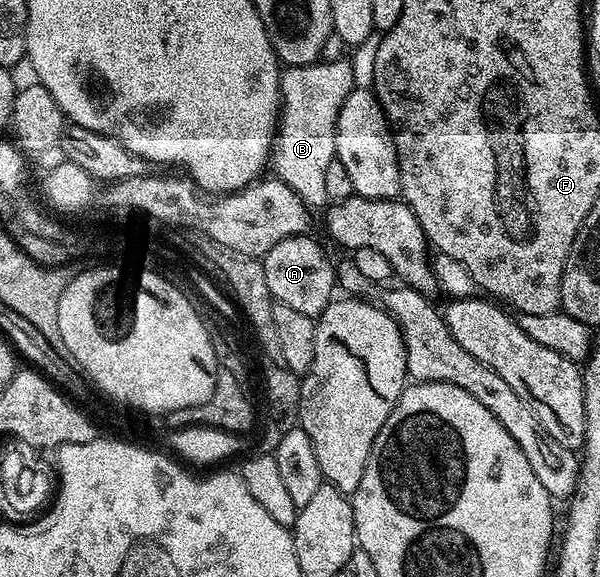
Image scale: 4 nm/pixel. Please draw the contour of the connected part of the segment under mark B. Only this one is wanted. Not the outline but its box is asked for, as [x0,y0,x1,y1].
[270,60,352,209]

